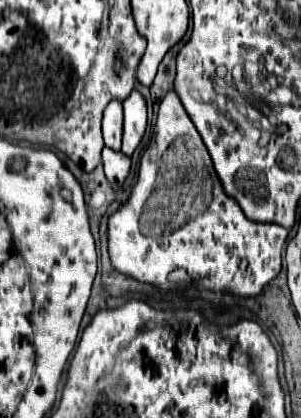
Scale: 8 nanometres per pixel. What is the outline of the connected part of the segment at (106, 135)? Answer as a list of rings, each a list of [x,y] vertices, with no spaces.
[[[111,101],[103,111],[103,139],[113,151],[121,151],[121,131],[123,131],[123,105],[121,101]]]

